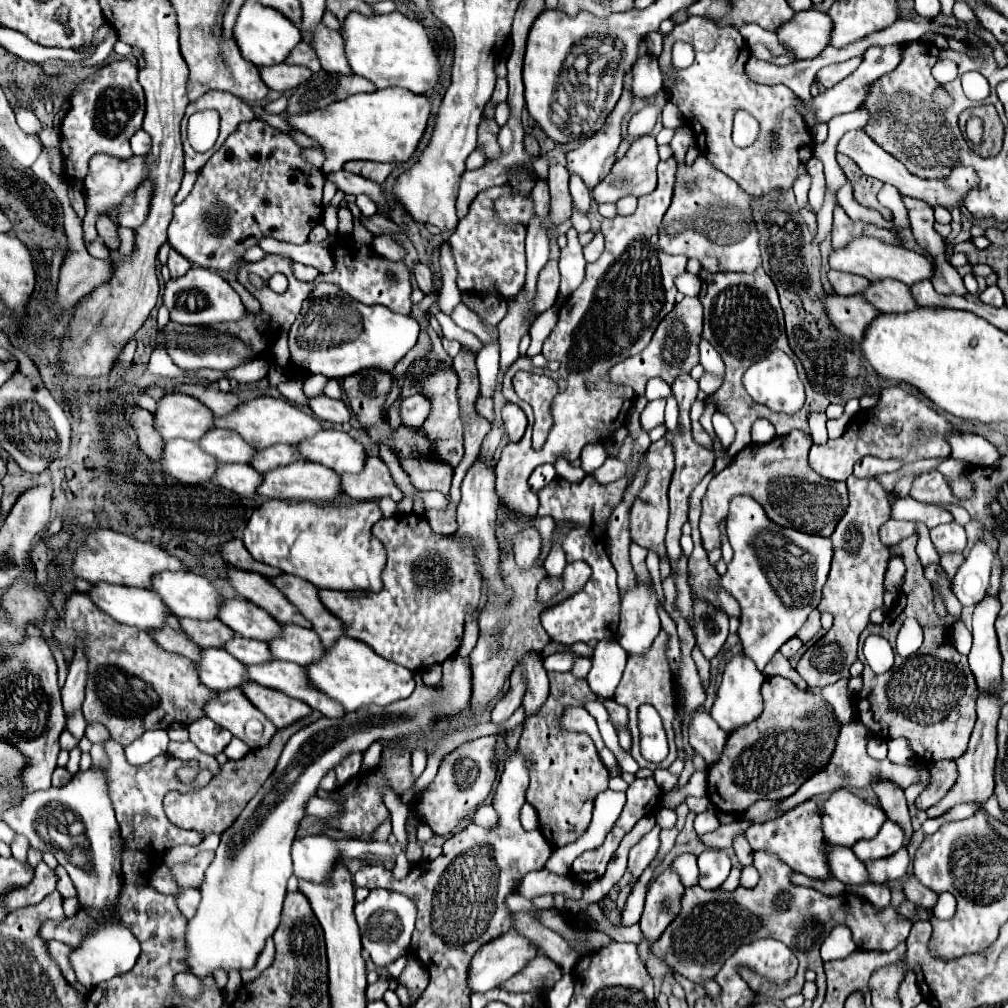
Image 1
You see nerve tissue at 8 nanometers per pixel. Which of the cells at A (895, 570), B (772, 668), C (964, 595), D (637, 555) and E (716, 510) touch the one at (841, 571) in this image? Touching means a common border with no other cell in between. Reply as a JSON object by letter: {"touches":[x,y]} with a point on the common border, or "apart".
{"A":{"touches":[885,572]},"B":{"touches":[801,677]},"C":"apart","D":"apart","E":{"touches":[846,509]}}

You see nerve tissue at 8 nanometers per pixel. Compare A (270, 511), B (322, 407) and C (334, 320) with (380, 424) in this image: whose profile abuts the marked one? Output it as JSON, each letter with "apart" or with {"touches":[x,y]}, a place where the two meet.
{"A":"apart","B":{"touches":[347,403]},"C":{"touches":[368,368]}}

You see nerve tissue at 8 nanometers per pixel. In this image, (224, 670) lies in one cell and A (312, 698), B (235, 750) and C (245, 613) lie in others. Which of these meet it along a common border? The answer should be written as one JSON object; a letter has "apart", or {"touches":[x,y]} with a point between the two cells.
{"A":{"touches":[244,672]},"B":"apart","C":"apart"}

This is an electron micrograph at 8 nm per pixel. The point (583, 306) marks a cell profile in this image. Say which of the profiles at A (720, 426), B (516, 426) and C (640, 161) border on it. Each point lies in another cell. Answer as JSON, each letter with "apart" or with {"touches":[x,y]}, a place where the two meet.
{"A":"apart","B":{"touches":[526,418]},"C":{"touches":[656,183]}}

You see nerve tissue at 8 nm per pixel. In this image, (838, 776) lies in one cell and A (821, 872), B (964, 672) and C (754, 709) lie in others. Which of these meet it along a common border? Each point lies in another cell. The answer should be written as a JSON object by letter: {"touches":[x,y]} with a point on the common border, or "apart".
{"A":{"touches":[797,804]},"B":{"touches":[863,725]},"C":"apart"}

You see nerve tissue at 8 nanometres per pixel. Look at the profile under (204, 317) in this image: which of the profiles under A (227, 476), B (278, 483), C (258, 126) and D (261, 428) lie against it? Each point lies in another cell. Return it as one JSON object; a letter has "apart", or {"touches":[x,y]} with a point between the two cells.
{"A":"apart","B":"apart","C":{"touches":[205,268]},"D":"apart"}

